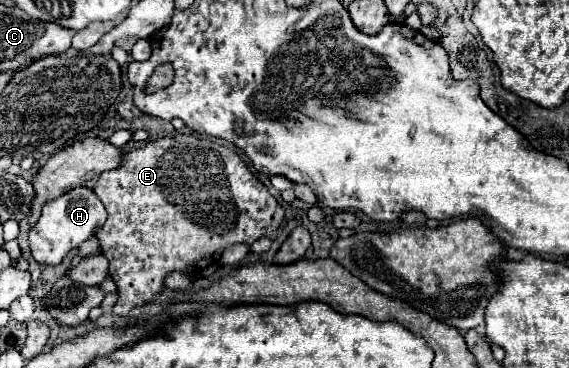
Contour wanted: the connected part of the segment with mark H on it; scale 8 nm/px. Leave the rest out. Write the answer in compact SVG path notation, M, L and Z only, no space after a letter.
M88 187L70 189L68 193L60 195L58 199L48 201L42 207L40 219L30 229L28 247L30 247L32 259L40 265L58 265L58 263L62 263L62 259L72 249L80 247L80 243L84 243L86 239L96 235L98 229L102 229L104 221L106 221L106 209L104 209L102 201L96 197L96 193L92 189L88 189Z

